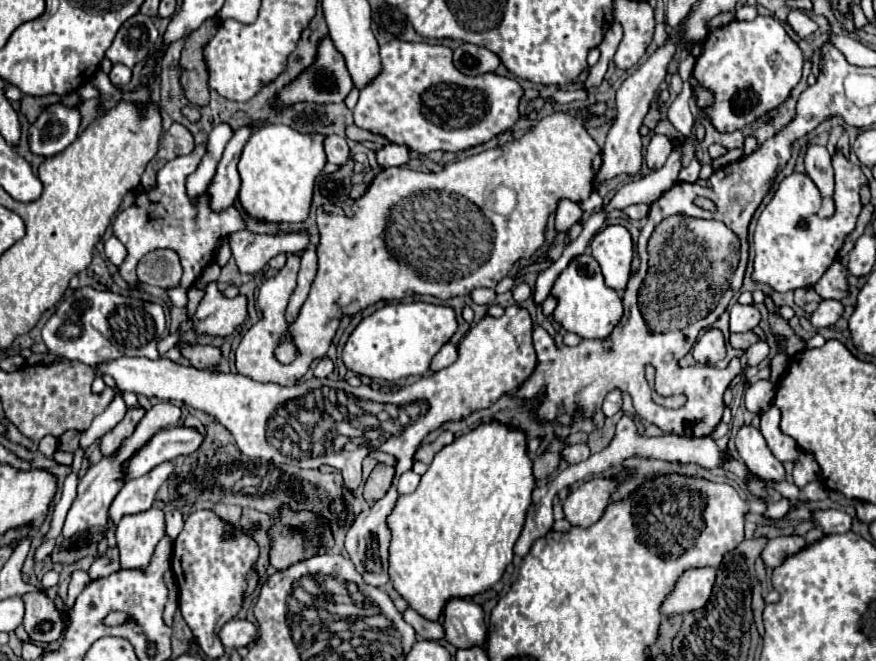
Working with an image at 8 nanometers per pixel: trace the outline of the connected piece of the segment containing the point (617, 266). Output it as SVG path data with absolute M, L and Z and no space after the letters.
M607 226L591 240L591 256L599 262L605 284L617 294L623 294L633 260L631 234L623 226Z

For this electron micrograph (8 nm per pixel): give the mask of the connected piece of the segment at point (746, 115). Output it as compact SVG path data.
M757 16L751 22L733 20L723 28L709 30L701 54L695 60L693 78L697 80L699 86L707 88L713 94L713 104L705 108L709 122L715 126L717 132L733 132L733 130L743 130L745 126L767 116L773 108L783 104L789 98L791 90L799 84L803 64L805 64L803 50L795 40L791 40L791 36L785 32L781 22L771 16Z

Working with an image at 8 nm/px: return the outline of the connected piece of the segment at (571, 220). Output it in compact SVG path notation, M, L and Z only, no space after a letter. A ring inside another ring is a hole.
M563 200L559 202L559 208L557 208L557 230L559 232L567 232L575 222L581 220L581 208L571 202L571 200Z

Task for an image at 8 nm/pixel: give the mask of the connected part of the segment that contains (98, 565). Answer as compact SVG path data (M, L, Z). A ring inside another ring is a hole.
M115 546L115 548L109 548L105 554L101 554L99 558L95 558L95 562L89 568L89 576L91 576L91 580L107 578L113 572L117 572L119 568L121 568L119 566L119 550Z

